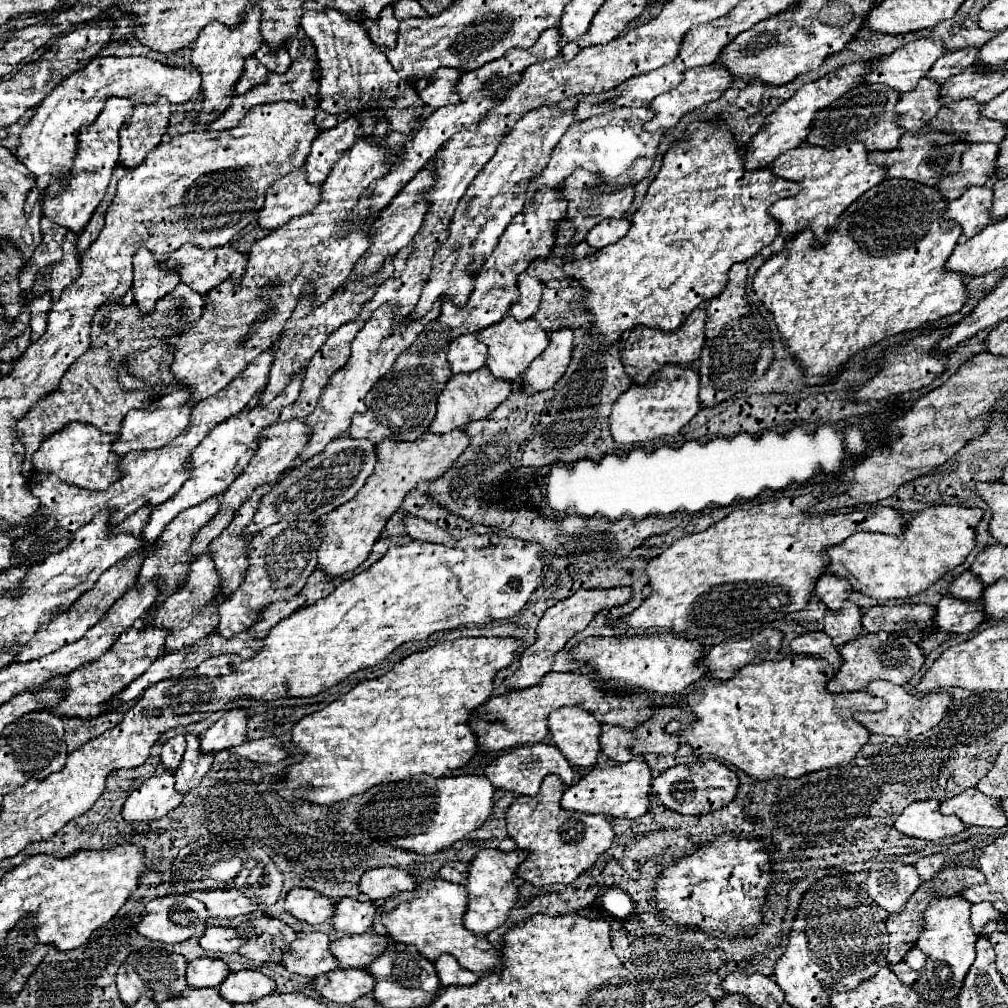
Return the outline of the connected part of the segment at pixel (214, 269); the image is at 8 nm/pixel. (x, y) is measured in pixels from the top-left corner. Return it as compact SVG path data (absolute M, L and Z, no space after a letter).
M184 244L180 250L170 254L170 258L166 260L166 266L168 270L176 270L180 274L180 282L186 284L190 290L198 292L200 296L208 296L208 292L216 288L218 284L222 284L224 280L240 282L246 270L246 256L232 250L230 246L222 246L214 250L200 250L192 244Z

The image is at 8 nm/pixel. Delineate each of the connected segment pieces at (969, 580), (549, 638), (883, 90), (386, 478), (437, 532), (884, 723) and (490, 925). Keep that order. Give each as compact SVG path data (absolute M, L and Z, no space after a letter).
M964 572L950 586L950 594L960 600L978 600L982 590L984 590L984 584L972 572Z
M618 586L618 588L610 588L610 590L600 590L600 588L596 588L596 590L578 590L570 598L566 598L562 602L556 602L552 608L548 608L544 612L544 616L542 616L542 620L538 624L538 640L528 650L524 650L520 668L516 670L514 676L510 676L506 680L506 684L510 688L530 688L530 686L536 686L542 680L542 676L546 676L552 670L554 656L566 646L566 642L578 630L584 630L590 624L590 620L598 612L602 612L604 608L610 610L610 608L622 606L630 598L632 598L632 590L628 586Z
M862 84L844 96L840 96L832 106L820 110L810 126L808 144L812 146L846 146L848 142L864 142L868 152L888 152L898 146L904 130L896 122L894 106L900 98L900 92L884 84Z
M452 430L440 436L426 432L414 442L380 442L376 446L376 470L364 488L344 506L324 514L324 524L320 526L322 546L318 550L318 568L328 576L342 576L344 572L356 570L370 556L388 518L402 506L404 498L416 490L418 484L440 478L466 450L468 442L470 438L464 430Z
M406 516L404 520L406 532L418 540L418 542L432 542L432 544L444 544L444 546L456 546L456 538L452 538L446 530L438 528L436 524L430 524L416 516Z
M886 680L870 682L866 692L872 696L884 698L888 702L888 708L878 712L878 714L856 712L854 720L864 724L872 734L888 734L888 736L904 736L904 738L914 738L918 734L928 732L936 724L940 724L948 712L950 702L952 702L952 694L948 694L948 692L928 692L928 694L916 694L914 696L914 694L906 692L902 686L896 686L896 684L886 682Z
M480 850L476 854L476 858L470 862L470 874L466 880L466 888L470 892L470 902L468 902L468 910L464 914L464 926L468 930L472 930L478 936L486 936L488 932L500 928L508 916L510 910L514 908L516 900L518 900L518 888L512 882L514 874L520 866L520 862L524 862L524 858L528 858L526 850L512 850L512 852L502 852L502 850Z

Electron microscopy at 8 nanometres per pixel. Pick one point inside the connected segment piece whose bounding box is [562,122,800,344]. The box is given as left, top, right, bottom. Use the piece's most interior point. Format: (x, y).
(703, 212)

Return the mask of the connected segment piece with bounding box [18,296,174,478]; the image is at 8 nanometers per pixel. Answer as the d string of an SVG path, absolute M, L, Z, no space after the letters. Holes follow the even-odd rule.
M166 296L156 304L156 310L148 314L148 318L140 318L136 312L136 306L120 308L118 304L108 304L96 310L94 322L92 322L92 346L90 350L78 358L68 372L64 374L60 382L60 390L54 394L44 396L36 408L26 414L18 422L18 438L26 446L26 460L24 460L24 478L32 478L36 472L32 466L32 454L40 448L40 442L44 438L52 436L56 430L62 430L68 426L68 422L80 422L80 424L92 424L102 432L118 432L120 422L130 410L144 410L144 406L150 406L156 402L156 396L138 396L138 392L128 394L126 390L120 390L116 382L116 366L128 358L128 370L132 374L140 374L148 382L148 386L156 386L156 382L168 382L172 380L172 350L168 342L164 342L166 334L166 310L168 306L174 306L174 296ZM162 360L164 360L164 372L162 372Z

